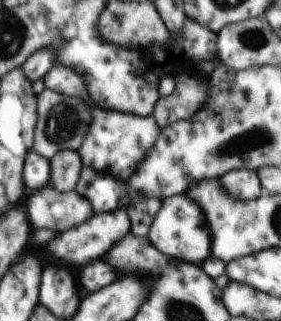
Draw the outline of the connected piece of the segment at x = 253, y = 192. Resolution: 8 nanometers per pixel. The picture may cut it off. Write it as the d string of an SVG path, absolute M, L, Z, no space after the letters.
M232 169L219 178L222 188L237 201L252 201L264 195L257 172L250 169Z

